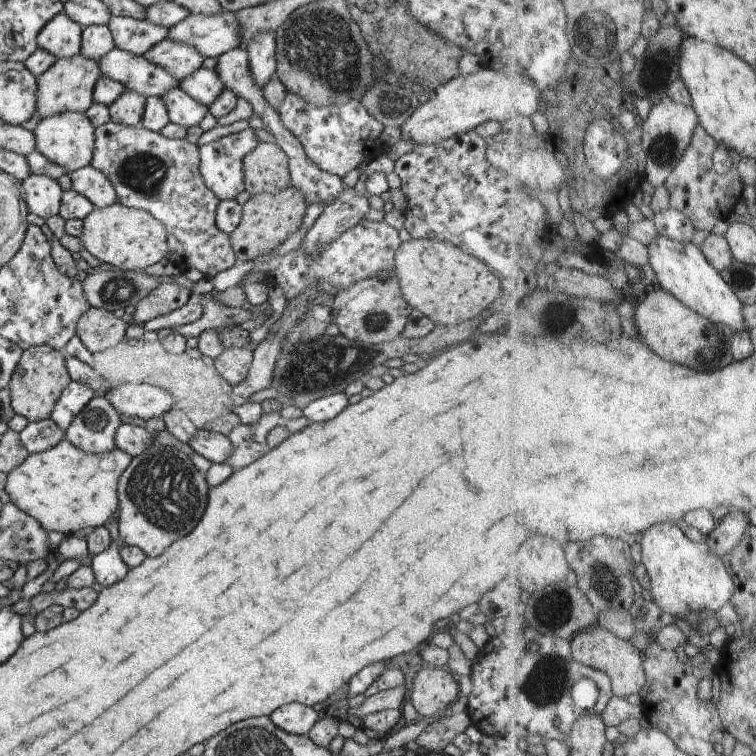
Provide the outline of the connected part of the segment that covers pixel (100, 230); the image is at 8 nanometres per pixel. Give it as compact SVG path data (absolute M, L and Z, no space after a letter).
M121 203L106 208L95 208L83 219L83 232L79 237L82 248L101 263L116 266L117 270L143 270L160 262L168 255L165 227L154 216L141 209L128 208Z

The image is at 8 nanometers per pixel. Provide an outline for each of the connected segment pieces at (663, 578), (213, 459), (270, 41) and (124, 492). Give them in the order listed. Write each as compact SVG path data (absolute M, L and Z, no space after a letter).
M669 522L657 525L646 532L642 544L644 546L643 563L651 576L652 599L658 602L666 612L678 618L688 616L694 610L718 612L720 608L724 608L734 600L738 592L737 580L725 560L714 552L707 537L701 542L694 542L678 524Z
M199 428L189 444L198 454L211 463L226 463L234 453L228 434Z
M272 30L261 31L260 34L256 34L245 47L250 64L250 73L258 88L263 88L275 77L277 64L275 48L275 32Z
M154 442L142 454L132 457L118 480L117 490L120 539L140 548L147 557L156 558L198 525L210 488L205 474L196 470L190 456L174 446Z

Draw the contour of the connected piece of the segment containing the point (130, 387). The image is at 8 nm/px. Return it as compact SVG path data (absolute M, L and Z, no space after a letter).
M126 384L113 388L105 398L122 416L142 418L163 418L166 412L175 407L175 401L170 392L148 384Z

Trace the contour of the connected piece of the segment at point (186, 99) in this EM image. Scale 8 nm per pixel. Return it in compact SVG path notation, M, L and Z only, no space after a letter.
M172 88L161 97L166 106L169 120L189 129L192 126L200 126L201 121L209 112L209 108L200 104L182 91L182 88Z

